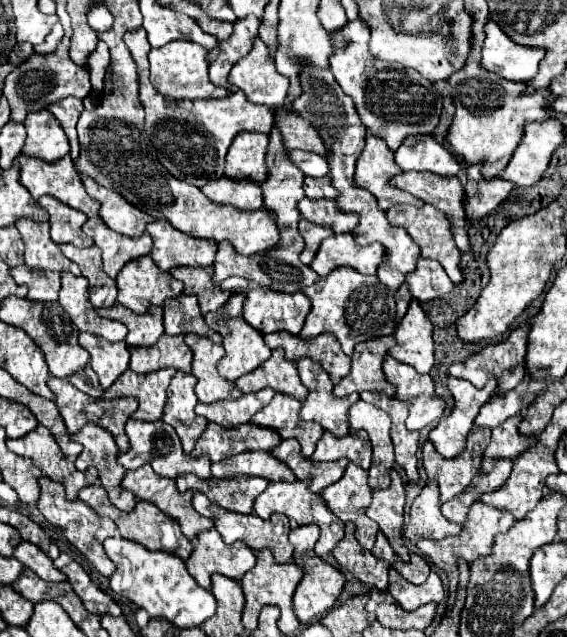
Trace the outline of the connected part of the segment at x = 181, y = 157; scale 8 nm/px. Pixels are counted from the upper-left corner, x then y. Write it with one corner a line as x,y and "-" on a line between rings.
139,27
131,33
125,35
125,43
137,63
137,73
139,73
139,99
145,107
145,127
147,135
151,137
153,145
159,149
159,161
161,165
177,179
187,181
195,187
203,187
213,179
223,177
223,163
225,163
225,153
235,139
237,133
241,131
259,131
259,133
269,133
273,125
273,109
255,105
247,101
243,91
237,91
225,99
181,99
173,101
163,95
159,95
153,85
149,83
149,61
147,53
151,45
147,43
145,31

